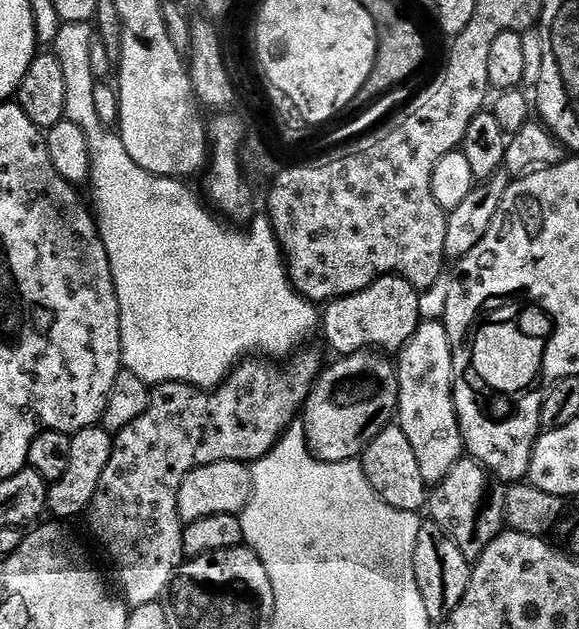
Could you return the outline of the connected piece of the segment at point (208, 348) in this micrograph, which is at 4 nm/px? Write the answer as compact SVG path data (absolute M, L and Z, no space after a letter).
M65 22L59 27L56 34L56 47L54 53L62 64L62 73L66 79L66 108L64 117L67 121L78 124L84 130L88 141L88 151L92 161L92 173L90 186L96 189L95 213L98 215L100 227L100 239L108 253L110 268L114 276L114 288L118 296L118 308L120 309L120 353L122 355L123 369L134 372L149 387L155 388L161 382L189 382L192 386L201 388L215 388L236 369L238 363L245 356L252 356L255 350L268 350L271 346L296 346L312 329L318 326L318 310L309 302L303 294L296 291L290 277L290 271L286 265L286 259L280 241L276 239L272 231L271 221L267 217L253 217L248 231L235 230L232 226L223 226L198 199L192 195L192 190L183 181L175 178L162 178L143 170L138 163L126 152L124 142L119 133L113 132L102 120L98 118L97 106L94 105L94 88L98 81L96 70L92 67L92 40L94 44L94 30L87 22Z

